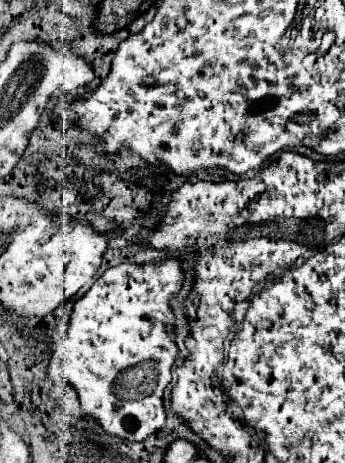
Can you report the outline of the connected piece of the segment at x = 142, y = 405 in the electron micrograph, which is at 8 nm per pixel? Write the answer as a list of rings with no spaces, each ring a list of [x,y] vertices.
[[[174,257],[150,263],[122,263],[110,267],[102,277],[96,279],[90,291],[76,301],[66,333],[56,335],[56,351],[48,367],[48,377],[54,383],[74,385],[84,415],[94,417],[110,435],[118,435],[128,441],[144,441],[148,435],[160,431],[166,423],[162,395],[172,377],[172,365],[176,363],[178,347],[172,339],[176,337],[176,331],[172,329],[172,325],[168,331],[164,321],[174,321],[170,301],[178,291],[182,291],[182,285],[182,261]]]

